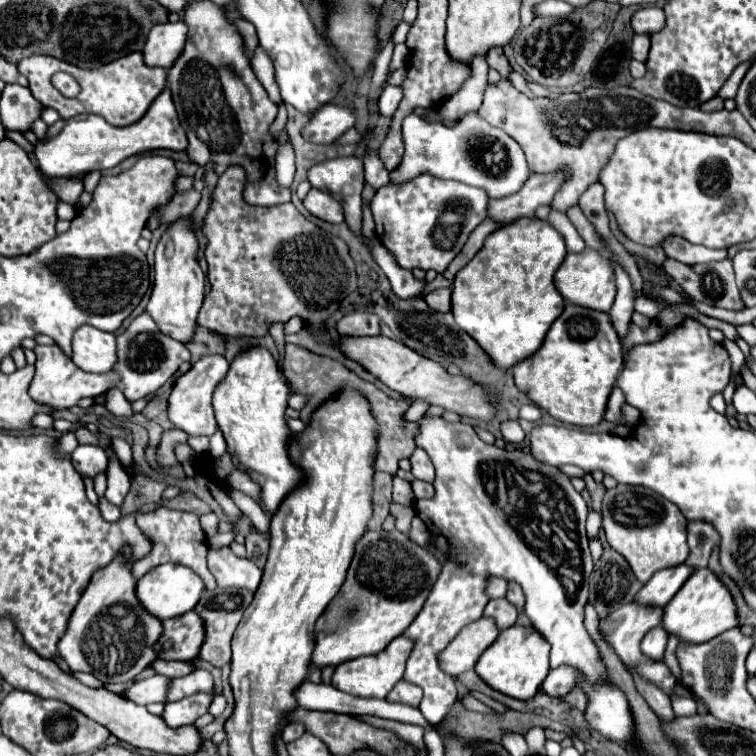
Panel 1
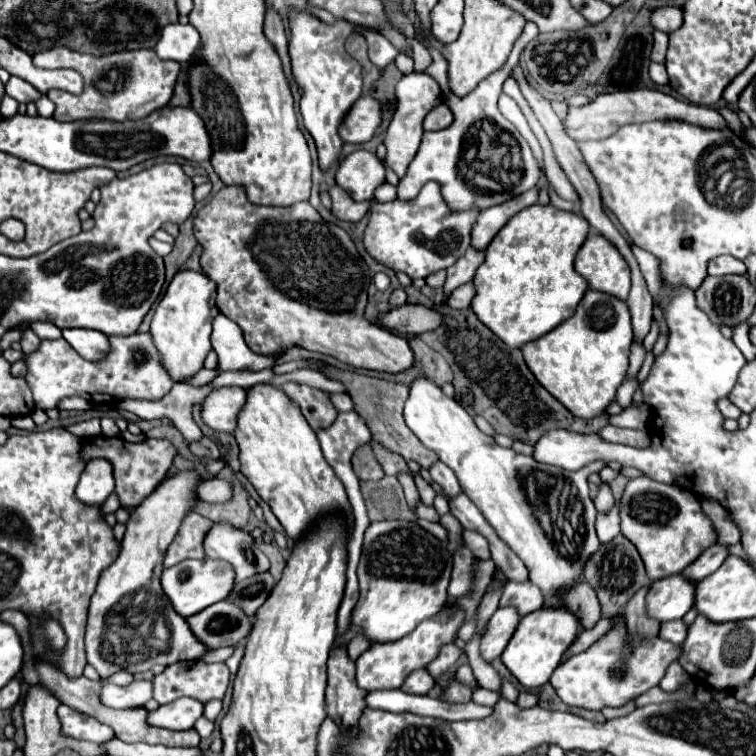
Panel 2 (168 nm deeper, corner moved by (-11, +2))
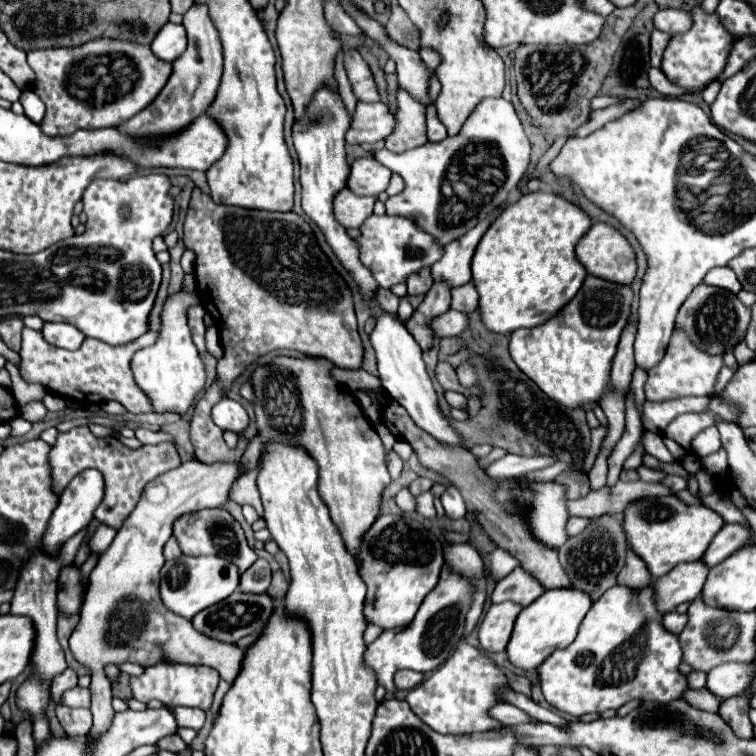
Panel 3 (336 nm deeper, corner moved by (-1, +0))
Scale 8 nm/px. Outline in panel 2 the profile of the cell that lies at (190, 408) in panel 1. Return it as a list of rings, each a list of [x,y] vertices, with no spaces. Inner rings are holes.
[[[237,386],[213,390],[203,402],[203,420],[213,430],[233,432],[237,428],[237,414],[247,402],[247,392]]]

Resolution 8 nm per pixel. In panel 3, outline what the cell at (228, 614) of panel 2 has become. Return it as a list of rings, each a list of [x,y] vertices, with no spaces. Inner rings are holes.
[[[237,590],[225,602],[215,604],[213,608],[205,608],[205,612],[199,612],[191,622],[193,622],[193,628],[197,628],[197,632],[213,640],[235,644],[239,638],[259,632],[267,624],[271,612],[273,612],[273,600],[267,594],[245,594]]]

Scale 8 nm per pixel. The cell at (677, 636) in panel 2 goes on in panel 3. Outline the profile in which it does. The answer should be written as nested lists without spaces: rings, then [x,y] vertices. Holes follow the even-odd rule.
[[[669,612],[669,614],[663,616],[663,626],[665,626],[669,632],[673,632],[673,634],[679,634],[685,624],[687,624],[687,614]]]

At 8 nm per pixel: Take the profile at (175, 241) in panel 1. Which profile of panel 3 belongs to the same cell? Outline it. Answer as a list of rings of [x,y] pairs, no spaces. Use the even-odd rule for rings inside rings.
[[[179,290],[171,296],[167,296],[161,312],[161,330],[159,338],[153,346],[141,348],[135,352],[131,360],[131,370],[135,376],[135,382],[143,388],[143,392],[151,398],[155,412],[177,412],[185,414],[191,404],[195,402],[195,396],[205,386],[205,370],[203,362],[199,358],[199,352],[191,338],[191,328],[187,324],[187,312],[191,306],[199,304],[199,298],[195,292]]]

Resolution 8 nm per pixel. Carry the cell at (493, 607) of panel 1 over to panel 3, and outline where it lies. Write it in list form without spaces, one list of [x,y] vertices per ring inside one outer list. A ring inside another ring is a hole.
[[[515,568],[511,574],[507,574],[503,580],[497,582],[493,594],[491,594],[491,602],[499,604],[499,602],[515,602],[521,606],[529,606],[533,604],[541,594],[545,592],[545,588],[523,568]]]

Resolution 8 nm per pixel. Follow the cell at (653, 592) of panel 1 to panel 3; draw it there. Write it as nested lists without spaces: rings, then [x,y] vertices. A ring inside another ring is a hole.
[[[725,524],[717,536],[711,540],[709,548],[705,550],[703,554],[703,562],[711,568],[711,566],[717,566],[719,562],[723,562],[727,556],[731,556],[735,550],[739,550],[745,540],[749,538],[749,532],[739,526],[739,524]]]

